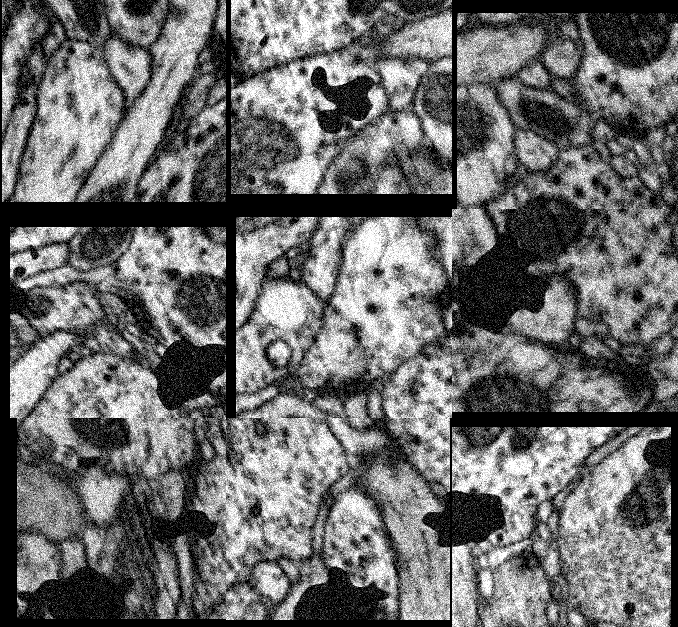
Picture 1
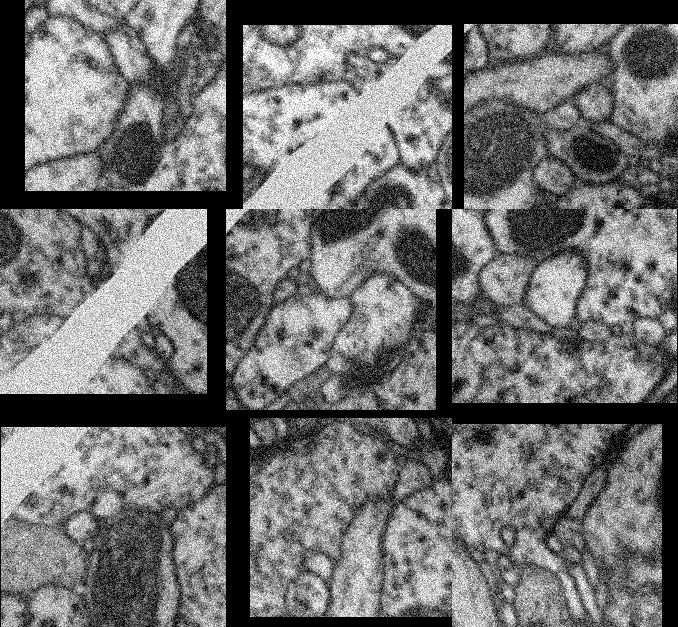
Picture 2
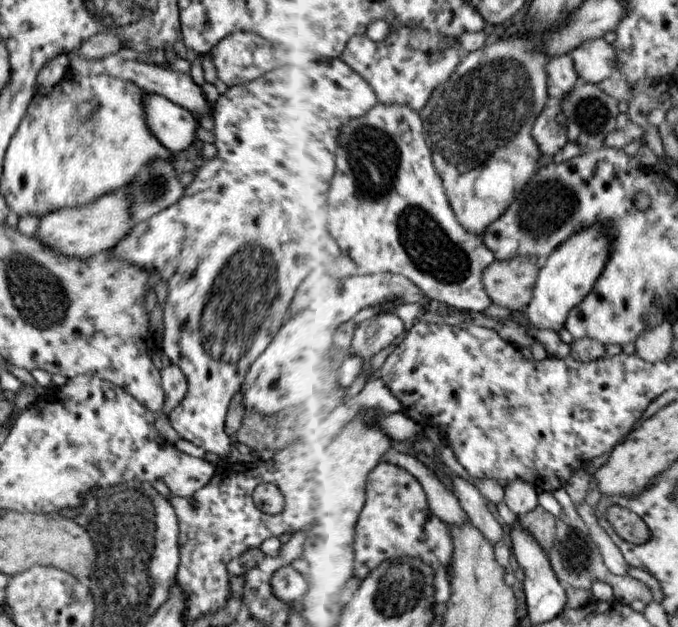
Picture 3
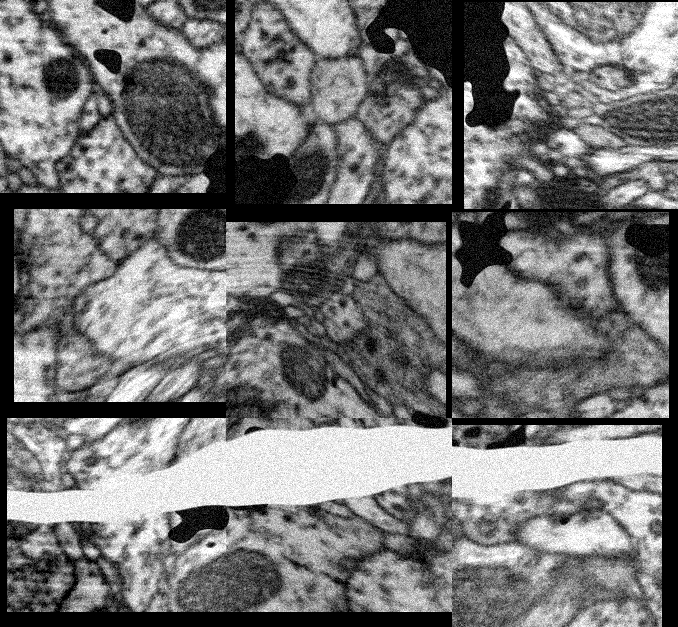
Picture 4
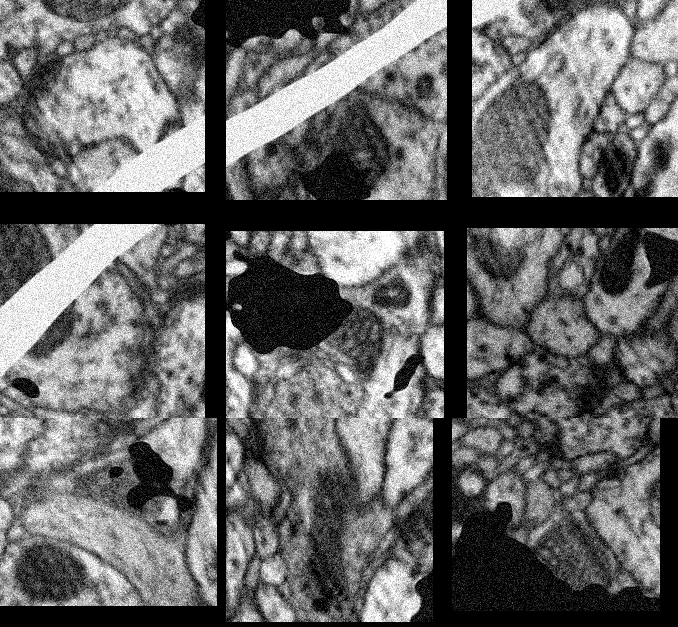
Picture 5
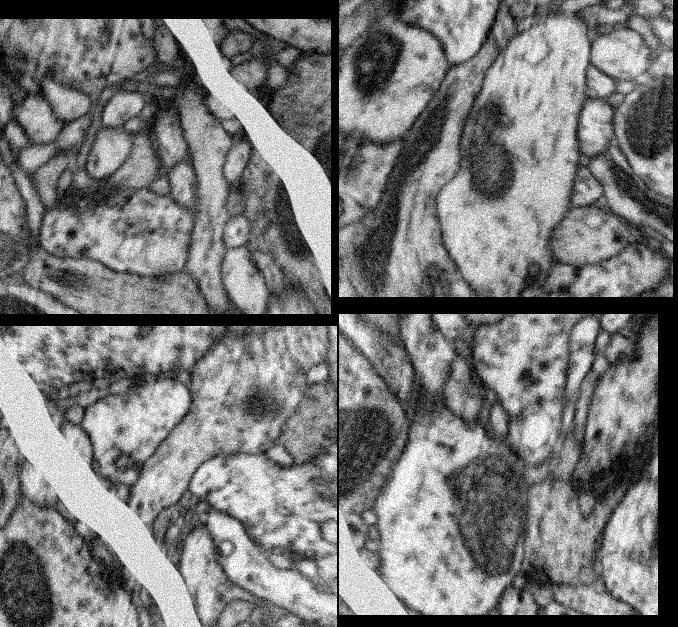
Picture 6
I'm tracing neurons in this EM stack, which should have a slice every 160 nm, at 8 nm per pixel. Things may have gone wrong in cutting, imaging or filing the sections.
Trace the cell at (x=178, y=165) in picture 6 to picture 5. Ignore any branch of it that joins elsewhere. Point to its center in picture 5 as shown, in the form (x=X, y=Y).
(x=280, y=616)

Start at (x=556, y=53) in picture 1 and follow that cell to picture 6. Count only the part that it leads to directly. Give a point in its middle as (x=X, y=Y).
(x=622, y=55)

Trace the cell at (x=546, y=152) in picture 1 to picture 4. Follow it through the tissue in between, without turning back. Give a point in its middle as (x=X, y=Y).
(x=202, y=33)

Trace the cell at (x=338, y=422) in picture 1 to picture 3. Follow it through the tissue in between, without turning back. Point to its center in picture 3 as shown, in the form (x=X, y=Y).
(x=444, y=504)

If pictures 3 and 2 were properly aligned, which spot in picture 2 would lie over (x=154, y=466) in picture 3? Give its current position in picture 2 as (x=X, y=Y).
(x=170, y=471)

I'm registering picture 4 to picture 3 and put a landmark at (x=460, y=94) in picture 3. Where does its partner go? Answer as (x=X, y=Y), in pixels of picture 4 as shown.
(x=150, y=137)

